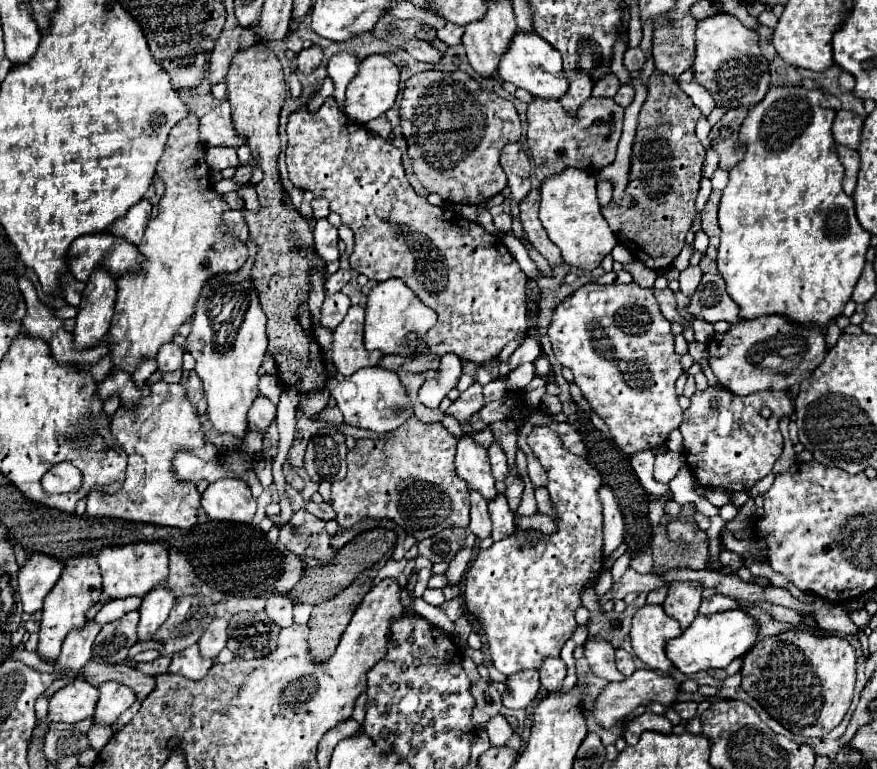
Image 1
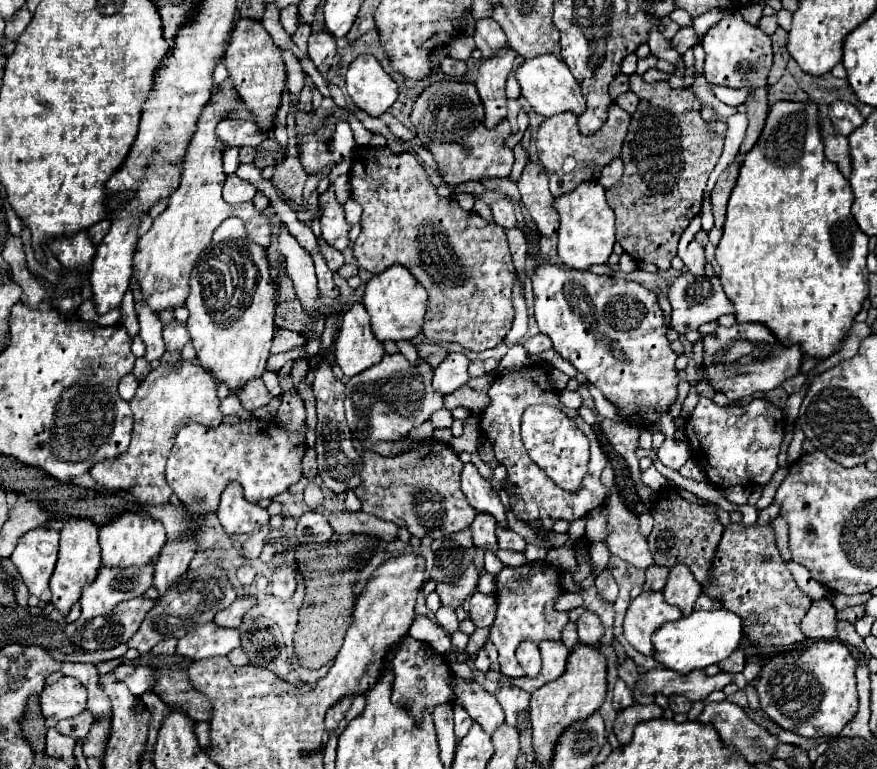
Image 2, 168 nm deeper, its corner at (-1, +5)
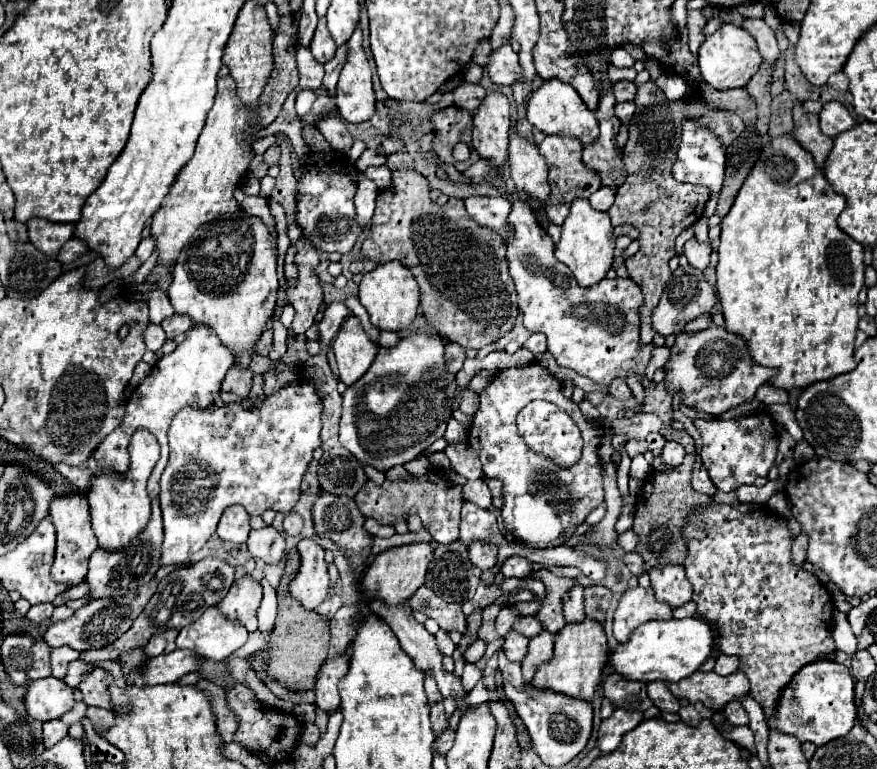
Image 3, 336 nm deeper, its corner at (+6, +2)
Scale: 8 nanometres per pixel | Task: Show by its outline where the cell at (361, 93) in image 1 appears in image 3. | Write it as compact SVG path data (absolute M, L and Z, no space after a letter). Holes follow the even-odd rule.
M357 28L347 42L347 62L337 84L339 114L351 122L361 124L375 114L375 92L371 84L371 68L361 48L361 30Z

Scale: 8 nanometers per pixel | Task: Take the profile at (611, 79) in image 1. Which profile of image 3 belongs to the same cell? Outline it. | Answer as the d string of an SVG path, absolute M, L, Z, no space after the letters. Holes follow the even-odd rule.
M621 80L613 86L613 94L615 94L615 100L617 102L631 102L637 94L637 86L633 82L627 82L627 80Z

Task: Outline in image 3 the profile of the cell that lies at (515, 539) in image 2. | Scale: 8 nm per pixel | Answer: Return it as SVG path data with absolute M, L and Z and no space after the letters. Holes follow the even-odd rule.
M519 556L505 560L501 568L505 578L517 578L517 580L523 580L531 570L533 570L533 562L529 562L527 558L519 558Z

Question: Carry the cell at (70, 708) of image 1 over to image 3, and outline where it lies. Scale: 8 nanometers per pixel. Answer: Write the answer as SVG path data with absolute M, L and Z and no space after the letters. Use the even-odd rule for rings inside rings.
M53 676L31 682L25 692L27 714L41 722L61 718L71 710L73 702L73 690L63 680Z

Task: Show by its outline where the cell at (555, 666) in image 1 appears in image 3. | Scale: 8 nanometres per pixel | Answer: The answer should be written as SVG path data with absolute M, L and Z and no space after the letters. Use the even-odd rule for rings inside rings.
M541 630L537 636L533 636L529 640L529 650L527 656L523 658L523 678L525 682L531 682L537 668L541 664L545 664L545 660L549 660L549 656L553 654L553 634L549 630Z

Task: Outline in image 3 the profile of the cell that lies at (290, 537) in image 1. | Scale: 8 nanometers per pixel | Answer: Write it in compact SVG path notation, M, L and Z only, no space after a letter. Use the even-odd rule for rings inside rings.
M301 540L297 550L301 554L301 566L297 578L289 582L289 594L307 610L315 610L325 600L329 588L325 552L313 540Z

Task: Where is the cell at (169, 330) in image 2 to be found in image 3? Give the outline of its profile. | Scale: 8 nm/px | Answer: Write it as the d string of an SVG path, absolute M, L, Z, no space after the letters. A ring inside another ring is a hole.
M173 314L169 318L165 318L161 322L165 334L167 334L167 340L173 340L177 334L183 334L191 328L191 318L185 316L185 314Z

